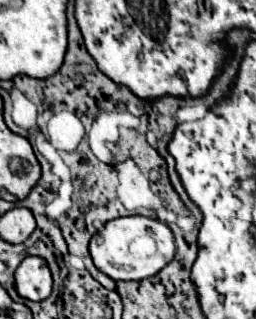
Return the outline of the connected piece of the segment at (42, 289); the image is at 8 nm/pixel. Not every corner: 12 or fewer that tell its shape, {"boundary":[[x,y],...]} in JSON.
{"boundary":[[30,255],[16,269],[20,297],[42,301],[52,293],[46,259]]}

